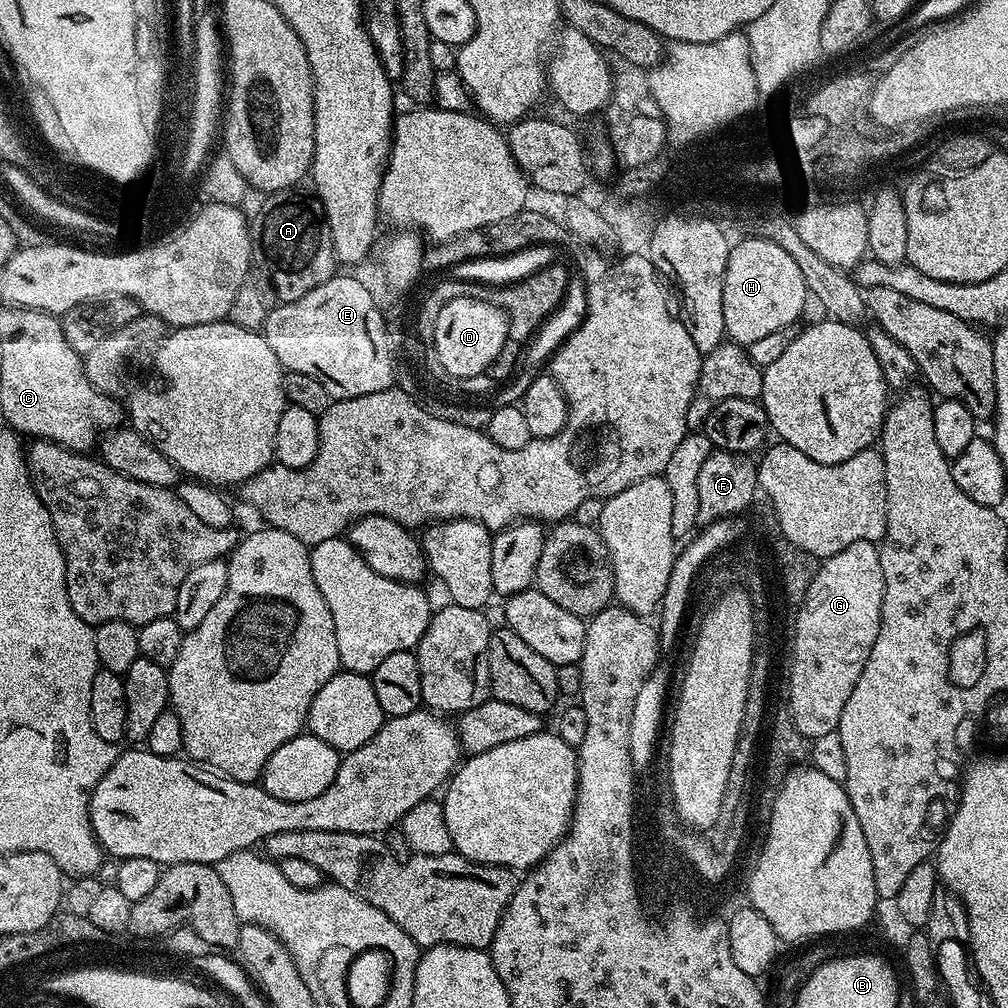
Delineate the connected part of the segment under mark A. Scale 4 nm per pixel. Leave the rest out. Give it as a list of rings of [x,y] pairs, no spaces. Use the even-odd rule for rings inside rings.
[[[285,188],[282,192],[273,192],[263,197],[260,209],[250,220],[252,234],[252,258],[261,264],[263,275],[267,276],[276,292],[277,301],[287,302],[310,294],[322,282],[331,280],[338,272],[338,261],[334,254],[334,242],[330,238],[330,226],[324,217],[324,207],[320,199],[311,191],[300,192],[296,188]]]

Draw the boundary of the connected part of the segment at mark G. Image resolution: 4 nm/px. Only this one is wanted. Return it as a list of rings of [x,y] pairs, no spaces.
[[[871,540],[854,542],[846,546],[846,550],[838,550],[838,554],[827,557],[814,574],[814,582],[810,582],[810,590],[806,590],[806,598],[801,602],[796,615],[792,648],[792,668],[795,671],[793,707],[797,723],[800,724],[799,729],[809,741],[839,729],[846,698],[850,698],[854,682],[858,682],[858,674],[862,674],[866,658],[870,658],[870,650],[874,650],[874,638],[878,638],[883,597],[880,549]]]

